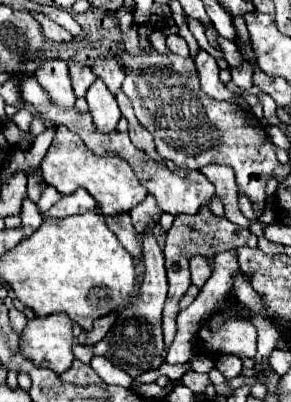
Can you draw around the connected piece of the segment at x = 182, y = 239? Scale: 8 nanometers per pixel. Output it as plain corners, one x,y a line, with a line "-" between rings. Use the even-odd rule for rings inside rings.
203,208
201,212
197,212
195,216
187,216
181,214
175,218
171,230
167,232
167,244
165,244
165,268
167,268
167,280
169,280
169,294
167,294
167,302
163,308
163,336
165,336
165,350
163,350
163,360
167,354
167,346
171,346
173,338
175,338
175,318
179,314
179,300
185,296
187,292
187,278
189,278
189,258
191,256
215,256
217,252
225,252
231,248
239,248
239,246
249,246
249,248
257,248
257,236
251,234
249,230
243,230
241,226
231,224
225,218
215,216
211,210

